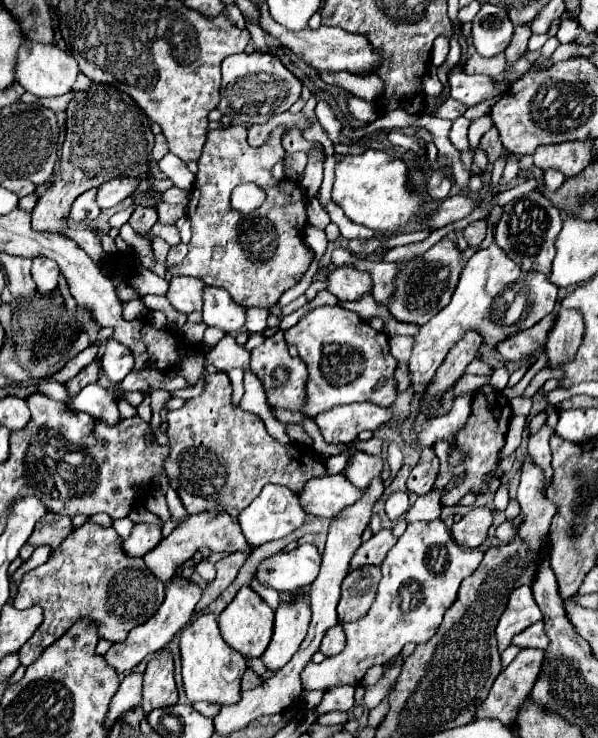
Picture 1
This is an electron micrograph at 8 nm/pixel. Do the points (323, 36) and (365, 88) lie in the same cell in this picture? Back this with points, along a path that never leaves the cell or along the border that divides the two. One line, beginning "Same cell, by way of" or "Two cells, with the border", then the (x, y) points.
Two cells, with the border (318, 72), (342, 72), (346, 70), (350, 73), (354, 73), (354, 75), (373, 75)

